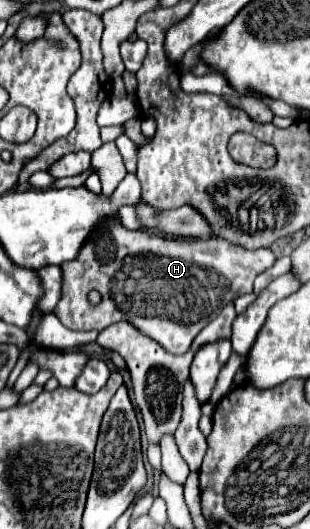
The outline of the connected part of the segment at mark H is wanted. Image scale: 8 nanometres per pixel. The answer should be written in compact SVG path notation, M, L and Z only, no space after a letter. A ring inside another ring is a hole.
M109 217L107 223L101 223L97 231L93 231L83 247L79 249L79 255L73 261L67 261L61 265L61 299L55 307L55 315L65 327L72 330L101 331L121 319L131 321L143 333L159 341L163 349L167 349L173 355L183 355L189 351L193 339L199 335L199 331L213 321L221 309L235 299L237 295L253 291L253 279L269 269L277 261L277 255L271 249L257 249L247 251L239 249L237 245L227 245L227 241L215 241L215 239L173 239L169 233L157 233L157 231L131 231L127 229L119 217ZM89 291L97 291L101 295L101 301L93 305L87 295Z

